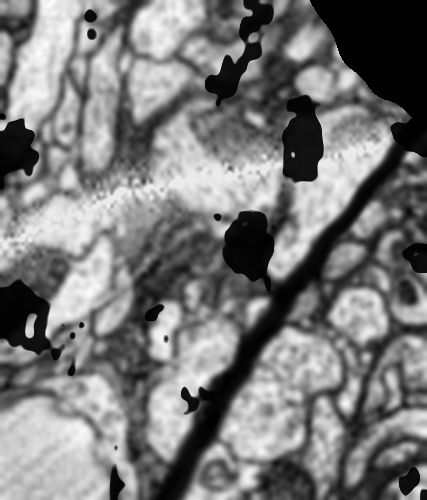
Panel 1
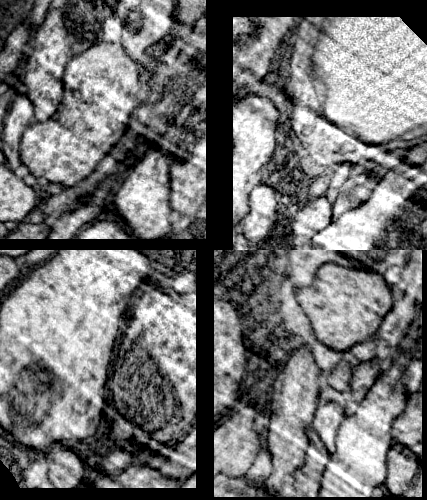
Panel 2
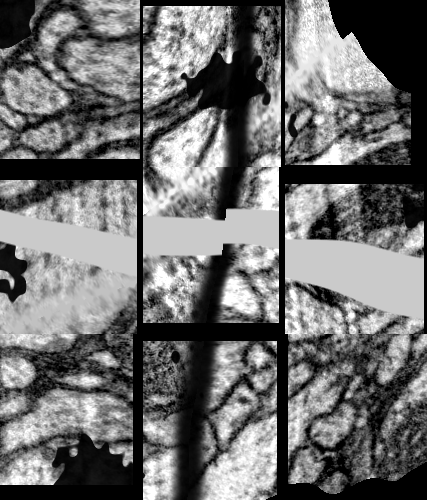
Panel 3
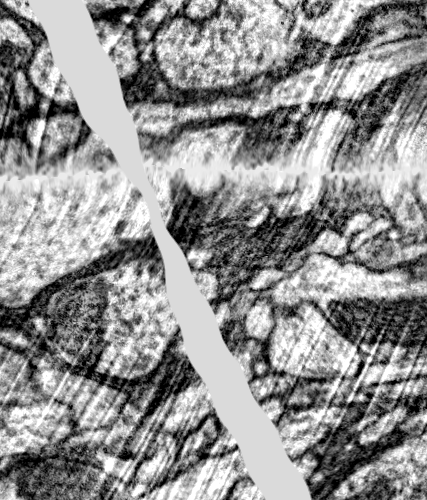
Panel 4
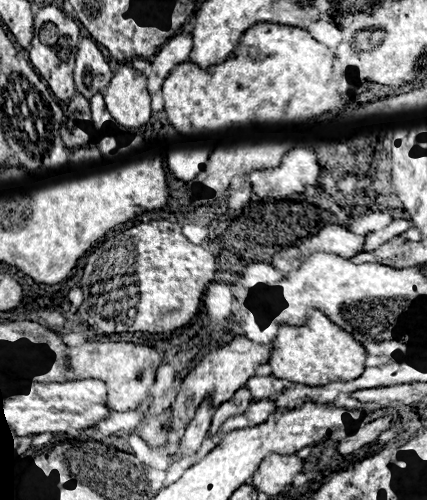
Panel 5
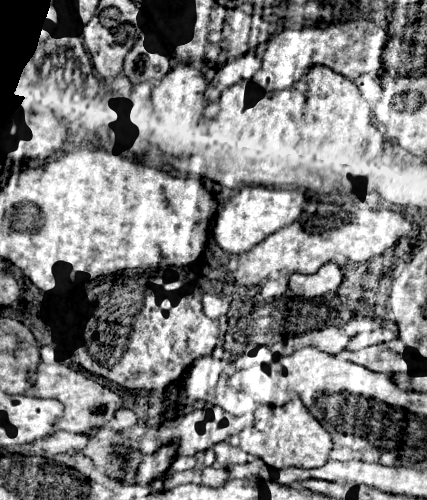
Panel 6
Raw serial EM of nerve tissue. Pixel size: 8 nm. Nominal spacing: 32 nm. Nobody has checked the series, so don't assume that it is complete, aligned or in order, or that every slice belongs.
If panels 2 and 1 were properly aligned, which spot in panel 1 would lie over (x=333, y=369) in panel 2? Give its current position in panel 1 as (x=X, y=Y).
(x=64, y=168)

